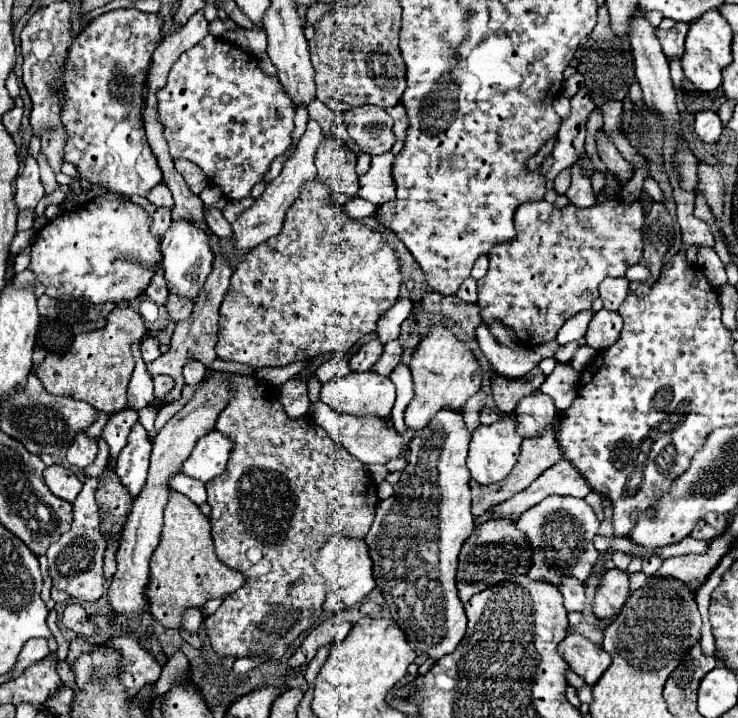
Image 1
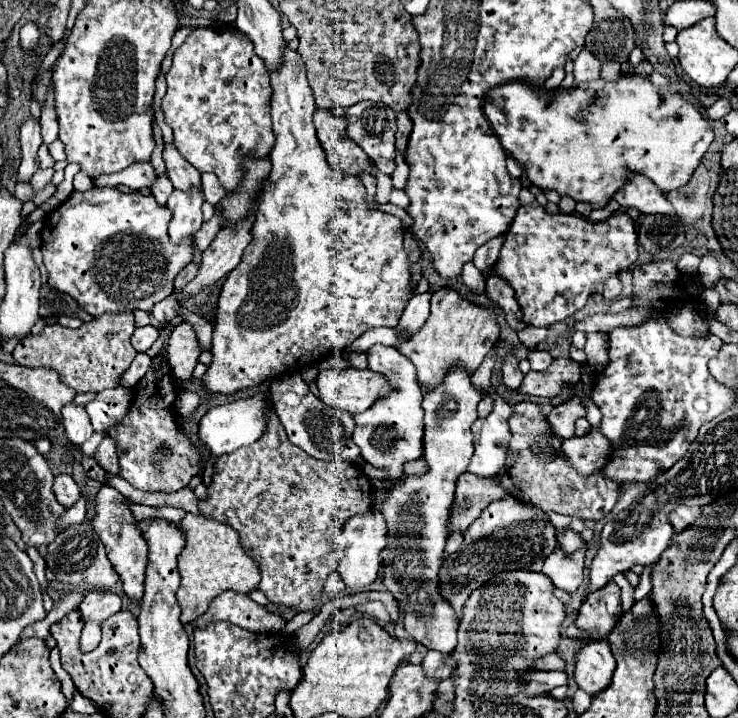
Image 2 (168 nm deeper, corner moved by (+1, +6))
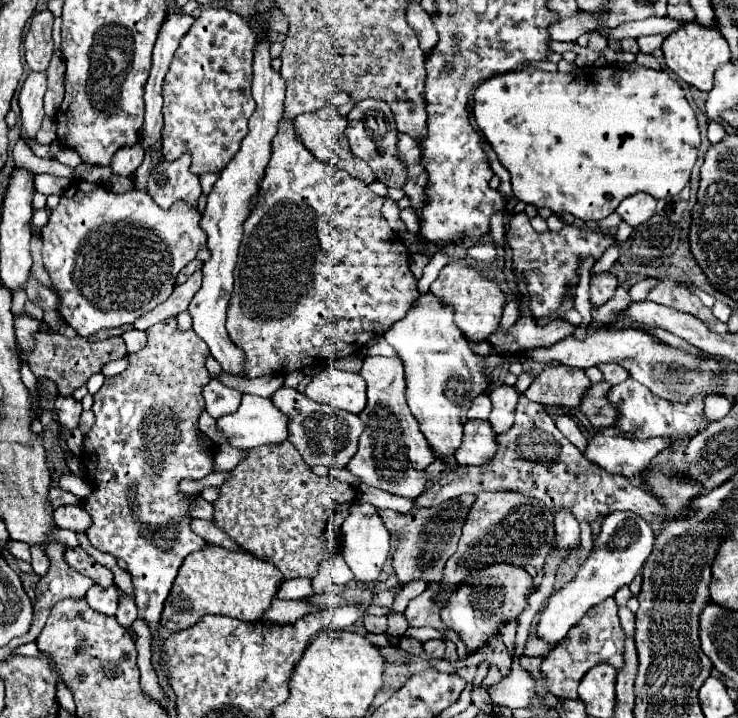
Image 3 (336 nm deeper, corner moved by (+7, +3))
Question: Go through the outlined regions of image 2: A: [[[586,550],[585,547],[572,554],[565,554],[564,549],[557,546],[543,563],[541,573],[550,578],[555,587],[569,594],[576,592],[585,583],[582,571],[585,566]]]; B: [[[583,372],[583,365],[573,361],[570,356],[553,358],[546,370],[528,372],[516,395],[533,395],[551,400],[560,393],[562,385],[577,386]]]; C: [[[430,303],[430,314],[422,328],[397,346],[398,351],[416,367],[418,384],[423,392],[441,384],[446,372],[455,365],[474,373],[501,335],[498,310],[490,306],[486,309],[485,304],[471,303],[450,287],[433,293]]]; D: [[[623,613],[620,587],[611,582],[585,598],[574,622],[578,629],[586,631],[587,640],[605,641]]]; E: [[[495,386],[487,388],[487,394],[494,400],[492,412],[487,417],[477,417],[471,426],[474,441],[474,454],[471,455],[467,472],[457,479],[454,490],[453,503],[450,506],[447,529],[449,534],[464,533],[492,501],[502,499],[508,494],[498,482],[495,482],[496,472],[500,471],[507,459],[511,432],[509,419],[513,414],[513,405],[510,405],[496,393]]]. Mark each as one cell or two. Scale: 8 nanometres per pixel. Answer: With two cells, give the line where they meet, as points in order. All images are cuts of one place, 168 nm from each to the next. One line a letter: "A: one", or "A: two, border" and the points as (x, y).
A: one
B: one
C: one
D: one
E: two, border (467, 472), (472, 472), (478, 476), (492, 476), (494, 478)

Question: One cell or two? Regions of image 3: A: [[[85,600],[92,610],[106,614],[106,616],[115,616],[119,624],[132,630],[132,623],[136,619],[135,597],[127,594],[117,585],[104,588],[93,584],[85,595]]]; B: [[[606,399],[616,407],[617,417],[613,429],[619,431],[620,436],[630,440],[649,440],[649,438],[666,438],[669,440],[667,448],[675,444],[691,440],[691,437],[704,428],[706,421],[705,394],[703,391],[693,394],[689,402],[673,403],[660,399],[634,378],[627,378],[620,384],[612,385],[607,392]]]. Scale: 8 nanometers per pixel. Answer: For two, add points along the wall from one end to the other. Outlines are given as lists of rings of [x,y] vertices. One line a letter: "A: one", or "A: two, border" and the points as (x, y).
A: two, border (115, 585), (118, 594), (115, 615)
B: one

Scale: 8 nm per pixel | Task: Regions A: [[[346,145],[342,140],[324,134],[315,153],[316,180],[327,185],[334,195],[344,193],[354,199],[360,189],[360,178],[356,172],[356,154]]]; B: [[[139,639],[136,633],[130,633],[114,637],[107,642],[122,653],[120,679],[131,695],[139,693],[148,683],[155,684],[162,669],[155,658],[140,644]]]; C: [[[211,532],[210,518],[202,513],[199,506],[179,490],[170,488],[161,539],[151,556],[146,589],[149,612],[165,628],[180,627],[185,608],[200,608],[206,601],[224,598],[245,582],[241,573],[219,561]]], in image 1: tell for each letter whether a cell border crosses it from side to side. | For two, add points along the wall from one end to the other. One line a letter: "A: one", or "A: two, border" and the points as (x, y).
A: one
B: one
C: one

